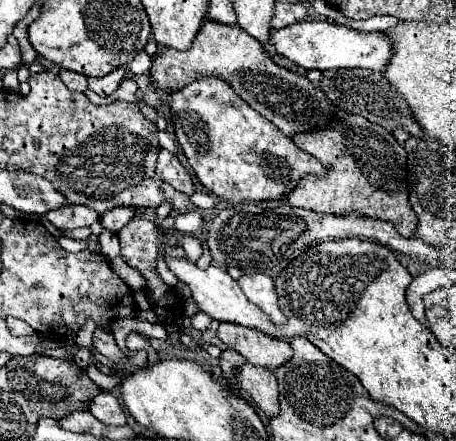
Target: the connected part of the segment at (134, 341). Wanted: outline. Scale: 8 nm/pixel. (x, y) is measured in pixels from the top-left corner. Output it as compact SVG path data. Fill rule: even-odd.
M131 332L126 338L126 346L129 350L144 349L148 354L147 363L155 362L155 350L150 346L150 343L139 332Z

